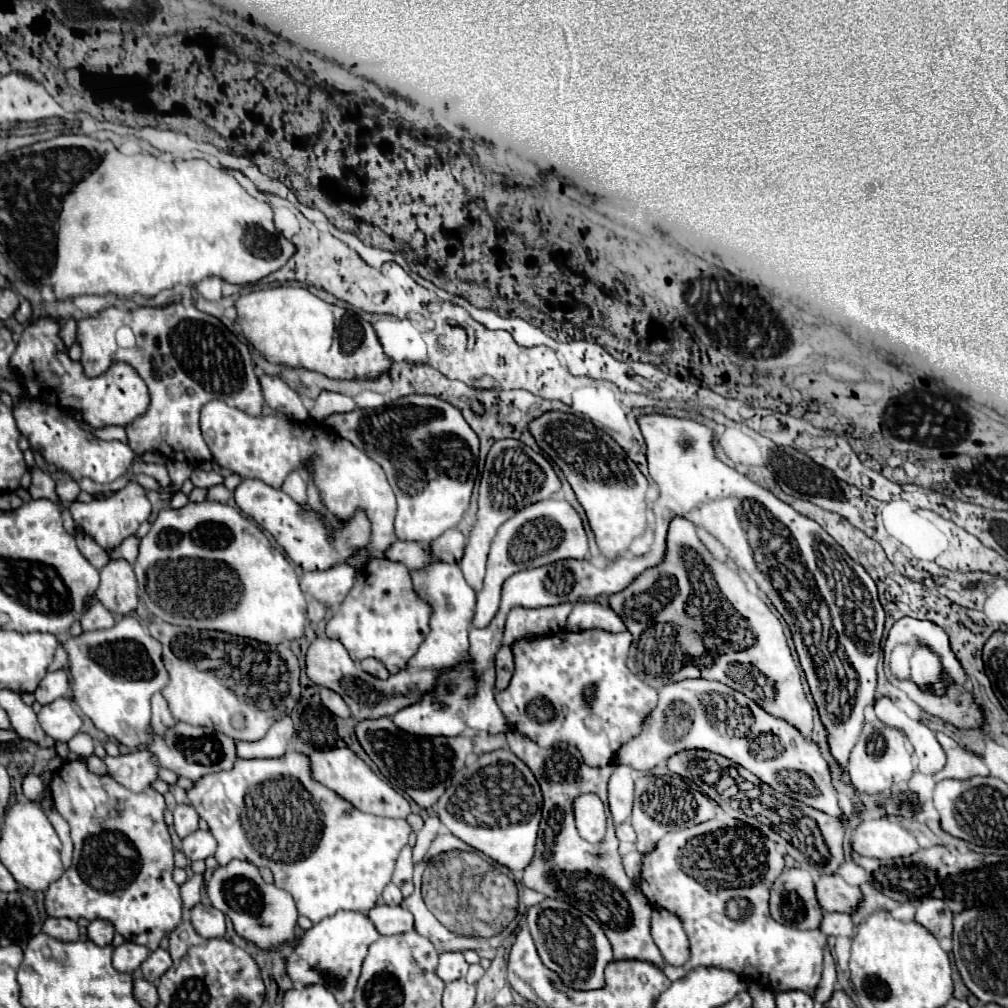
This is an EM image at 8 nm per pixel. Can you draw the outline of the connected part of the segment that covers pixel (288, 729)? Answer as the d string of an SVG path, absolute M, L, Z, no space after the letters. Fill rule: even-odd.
M283 716L269 728L269 732L261 740L237 742L237 756L245 760L279 758L287 752L291 736L293 736L293 720L289 716Z

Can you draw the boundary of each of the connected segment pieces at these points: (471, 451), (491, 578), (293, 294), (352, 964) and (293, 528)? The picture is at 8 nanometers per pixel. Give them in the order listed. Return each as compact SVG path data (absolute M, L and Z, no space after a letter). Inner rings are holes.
M403 396L389 406L353 410L349 414L331 414L325 420L327 426L341 438L351 440L361 448L369 458L373 458L387 474L387 480L397 498L397 518L395 518L395 536L403 542L421 542L429 544L439 538L445 530L455 528L469 506L471 492L477 478L477 456L479 456L479 438L465 422L463 414L445 400L437 396Z
M541 500L535 502L523 510L519 510L513 518L509 518L497 532L489 560L487 560L487 576L485 576L485 586L477 594L477 610L473 618L475 628L485 628L497 608L499 608L499 598L501 598L501 586L503 582L523 570L523 568L537 568L545 566L563 558L587 558L589 546L587 546L587 536L583 530L583 522L579 514L573 510L573 506L565 500Z
M275 286L267 290L249 292L237 298L237 322L243 330L243 336L255 346L259 354L263 354L271 364L283 364L291 368L307 368L315 370L319 374L325 374L329 378L377 378L383 370L391 366L391 360L385 356L377 334L369 322L365 322L357 314L347 314L343 310L343 316L335 320L335 306L323 302L321 298L313 296L307 288L299 286Z
M337 912L331 918L321 920L319 924L313 924L309 930L305 930L303 936L297 938L297 944L293 946L291 954L285 960L287 974L295 984L311 986L311 984L323 984L329 988L337 1002L349 1002L353 1000L355 984L361 974L361 964L367 954L367 948L379 940L379 932L367 920L367 914L363 912Z
M241 480L239 486L233 490L235 496L235 504L247 514L251 516L261 528L269 530L273 534L273 538L277 540L277 544L281 544L287 552L287 556L303 570L327 570L337 562L345 562L355 550L365 548L369 544L369 536L371 536L371 528L369 528L369 520L363 512L357 512L353 516L353 520L347 522L347 528L339 526L333 516L319 516L315 512L307 512L303 514L299 504L293 502L287 494L283 494L281 490L275 490L259 480ZM325 522L333 524L333 536L335 536L335 544L329 542L329 534L327 528L323 526Z

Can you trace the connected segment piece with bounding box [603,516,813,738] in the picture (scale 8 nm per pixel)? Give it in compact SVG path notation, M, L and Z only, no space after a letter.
M675 516L667 530L667 550L663 560L639 574L625 590L603 598L603 602L619 614L627 630L633 636L633 644L627 658L627 668L639 676L645 684L661 688L669 682L685 678L705 678L727 684L733 690L743 692L755 700L765 712L787 720L803 736L811 736L813 730L813 706L803 690L797 664L787 646L783 624L771 612L771 608L755 594L751 594L741 576L725 562L719 562L699 540L695 524L687 518Z

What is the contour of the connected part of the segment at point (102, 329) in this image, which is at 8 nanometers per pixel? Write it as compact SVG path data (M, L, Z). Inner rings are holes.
M169 304L165 308L137 308L131 312L111 306L99 312L99 316L79 322L77 342L83 348L81 364L87 376L99 376L113 362L121 360L131 364L147 382L151 394L149 410L127 426L129 446L137 454L159 452L169 460L189 464L211 460L211 452L199 430L199 410L211 400L223 400L251 416L261 414L263 392L253 372L247 344L243 344L221 320L195 306ZM119 326L129 326L135 332L135 348L123 350L115 344Z

